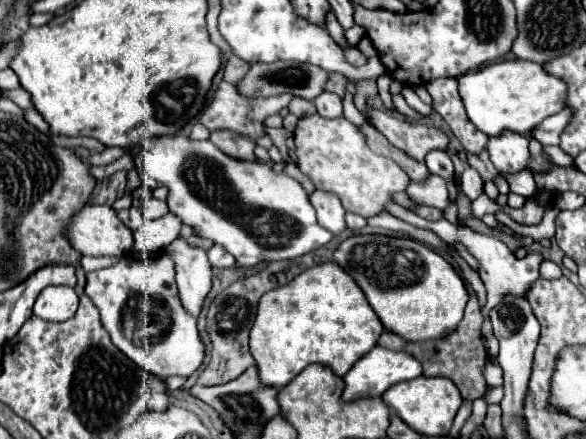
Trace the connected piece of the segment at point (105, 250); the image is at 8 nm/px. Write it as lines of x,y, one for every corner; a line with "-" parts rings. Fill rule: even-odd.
88,204
84,210
80,210
76,220
72,220
68,234
70,234
72,246
84,256
116,256
116,258
122,258
134,250
134,232
118,218
118,214
112,206

